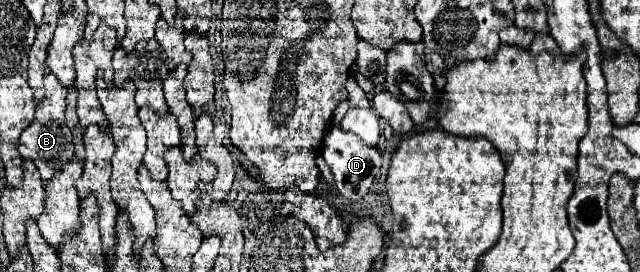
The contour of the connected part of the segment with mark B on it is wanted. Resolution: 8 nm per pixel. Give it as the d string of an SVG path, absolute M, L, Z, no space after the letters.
M47 73L43 79L43 87L45 87L45 97L39 99L35 103L35 119L33 123L21 133L19 137L19 153L23 159L33 159L41 179L47 181L51 179L51 175L55 175L55 171L75 155L73 149L73 135L69 131L69 127L65 125L65 107L67 107L67 89L61 87L61 83L57 83L57 77L53 73Z

